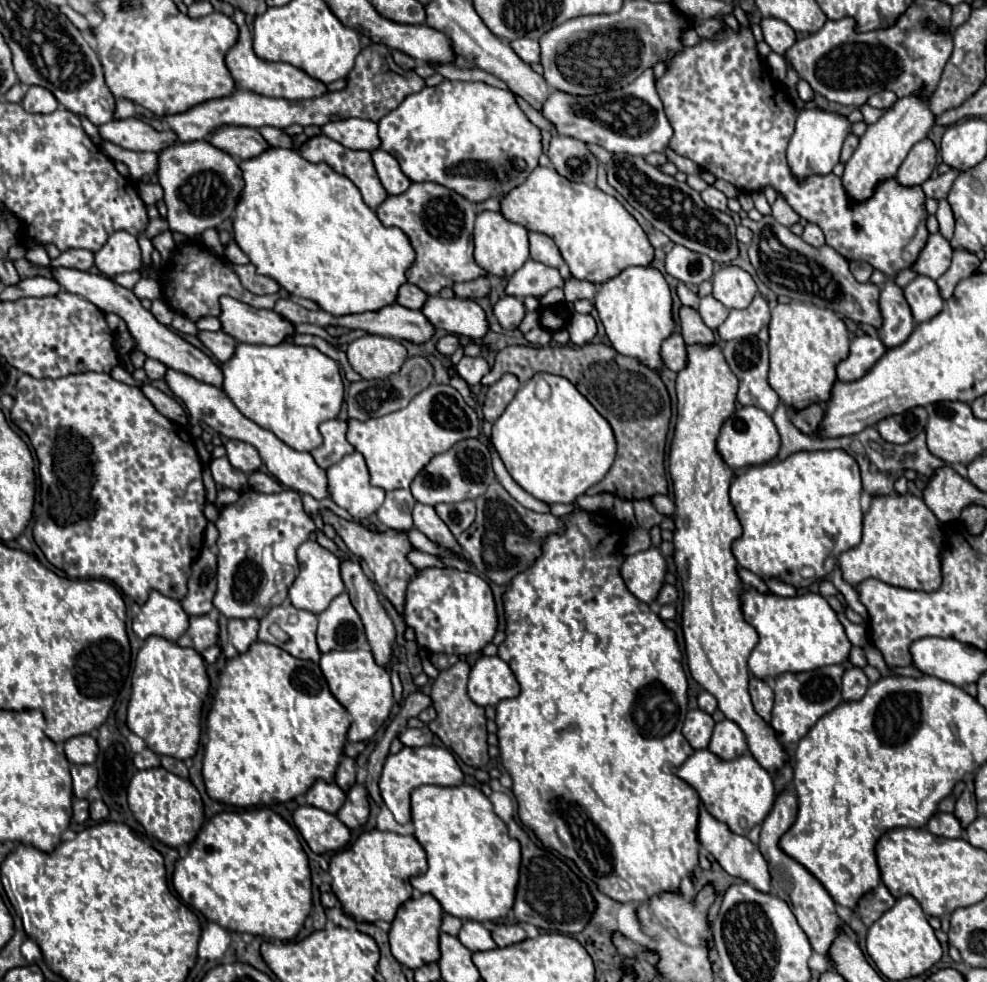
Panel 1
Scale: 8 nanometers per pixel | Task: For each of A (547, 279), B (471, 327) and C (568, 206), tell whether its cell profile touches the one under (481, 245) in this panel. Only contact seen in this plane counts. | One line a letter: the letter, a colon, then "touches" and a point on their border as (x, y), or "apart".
A: touches (519, 268)
B: apart
C: touches (514, 222)

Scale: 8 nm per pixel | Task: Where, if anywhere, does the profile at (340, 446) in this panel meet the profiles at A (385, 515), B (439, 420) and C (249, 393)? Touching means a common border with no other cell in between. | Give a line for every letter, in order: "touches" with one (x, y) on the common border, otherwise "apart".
A: apart
B: touches (346, 436)
C: touches (320, 431)

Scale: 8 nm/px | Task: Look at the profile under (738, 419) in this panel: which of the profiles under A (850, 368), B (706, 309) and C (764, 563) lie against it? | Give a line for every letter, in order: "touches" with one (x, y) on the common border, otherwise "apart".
A: apart
B: apart
C: touches (754, 465)

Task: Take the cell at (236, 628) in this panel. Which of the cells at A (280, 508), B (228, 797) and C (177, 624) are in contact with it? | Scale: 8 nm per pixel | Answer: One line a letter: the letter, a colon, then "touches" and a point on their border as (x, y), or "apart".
A: touches (244, 618)
B: touches (248, 646)
C: apart

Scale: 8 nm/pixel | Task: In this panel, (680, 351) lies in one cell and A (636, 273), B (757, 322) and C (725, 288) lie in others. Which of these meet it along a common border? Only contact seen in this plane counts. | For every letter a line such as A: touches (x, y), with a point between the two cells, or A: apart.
A: touches (660, 349)
B: apart
C: apart

